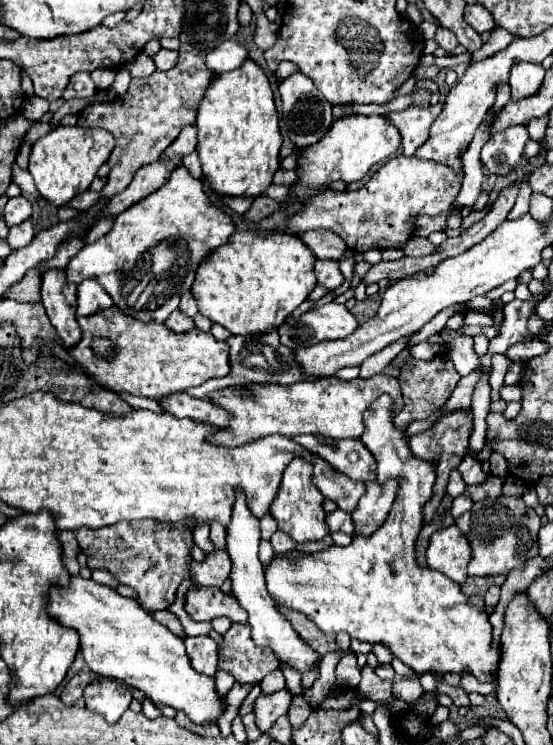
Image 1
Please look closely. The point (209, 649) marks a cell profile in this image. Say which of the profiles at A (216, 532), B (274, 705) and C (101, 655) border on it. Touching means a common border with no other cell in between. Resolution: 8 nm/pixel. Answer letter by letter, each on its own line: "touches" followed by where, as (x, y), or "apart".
A: apart
B: apart
C: touches (192, 665)

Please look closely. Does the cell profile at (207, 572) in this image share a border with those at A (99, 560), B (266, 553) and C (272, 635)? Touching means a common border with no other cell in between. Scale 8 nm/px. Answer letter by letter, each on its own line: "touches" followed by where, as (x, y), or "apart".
A: touches (189, 569)
B: apart
C: touches (230, 563)

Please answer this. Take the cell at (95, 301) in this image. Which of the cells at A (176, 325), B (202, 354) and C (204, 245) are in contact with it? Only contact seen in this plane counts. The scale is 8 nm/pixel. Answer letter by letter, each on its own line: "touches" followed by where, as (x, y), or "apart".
A: apart
B: touches (96, 313)
C: touches (101, 286)

